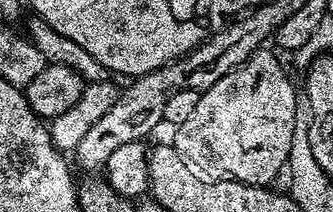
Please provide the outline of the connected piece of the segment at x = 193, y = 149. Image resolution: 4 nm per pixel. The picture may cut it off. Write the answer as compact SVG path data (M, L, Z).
M267 47L260 49L244 65L229 71L229 75L217 79L213 87L203 90L193 115L189 115L189 119L174 130L175 150L196 173L213 181L240 181L246 185L267 187L282 169L284 172L293 143L297 85L287 78L282 63L269 50Z

